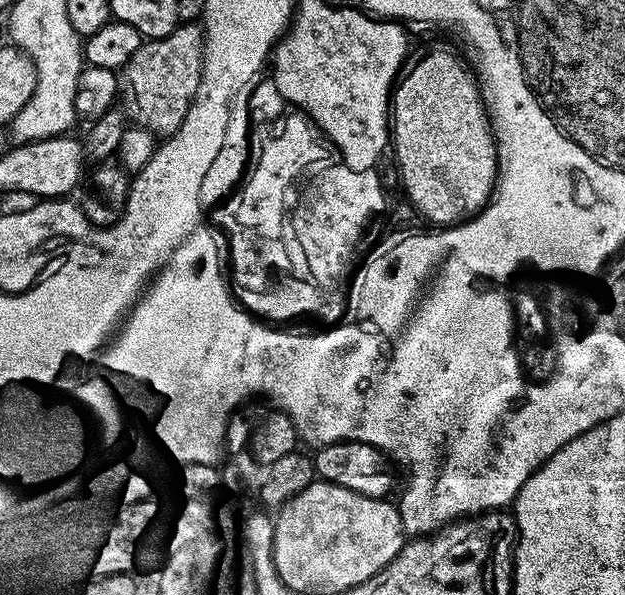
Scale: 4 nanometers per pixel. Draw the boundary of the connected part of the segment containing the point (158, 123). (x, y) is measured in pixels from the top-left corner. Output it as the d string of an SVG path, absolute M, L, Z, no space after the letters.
M198 22L194 23L185 23L178 27L176 27L173 33L169 33L163 39L149 39L143 41L140 47L137 49L135 53L131 57L129 57L128 61L121 68L121 74L118 76L118 98L123 101L121 104L121 110L126 116L128 120L134 126L143 127L148 131L150 135L154 135L156 137L166 137L172 135L173 133L177 133L177 129L181 129L181 121L185 117L185 113L189 113L189 105L193 100L195 100L195 94L197 93L197 89L199 88L199 82L201 81L201 73L203 72L203 28L200 26Z

